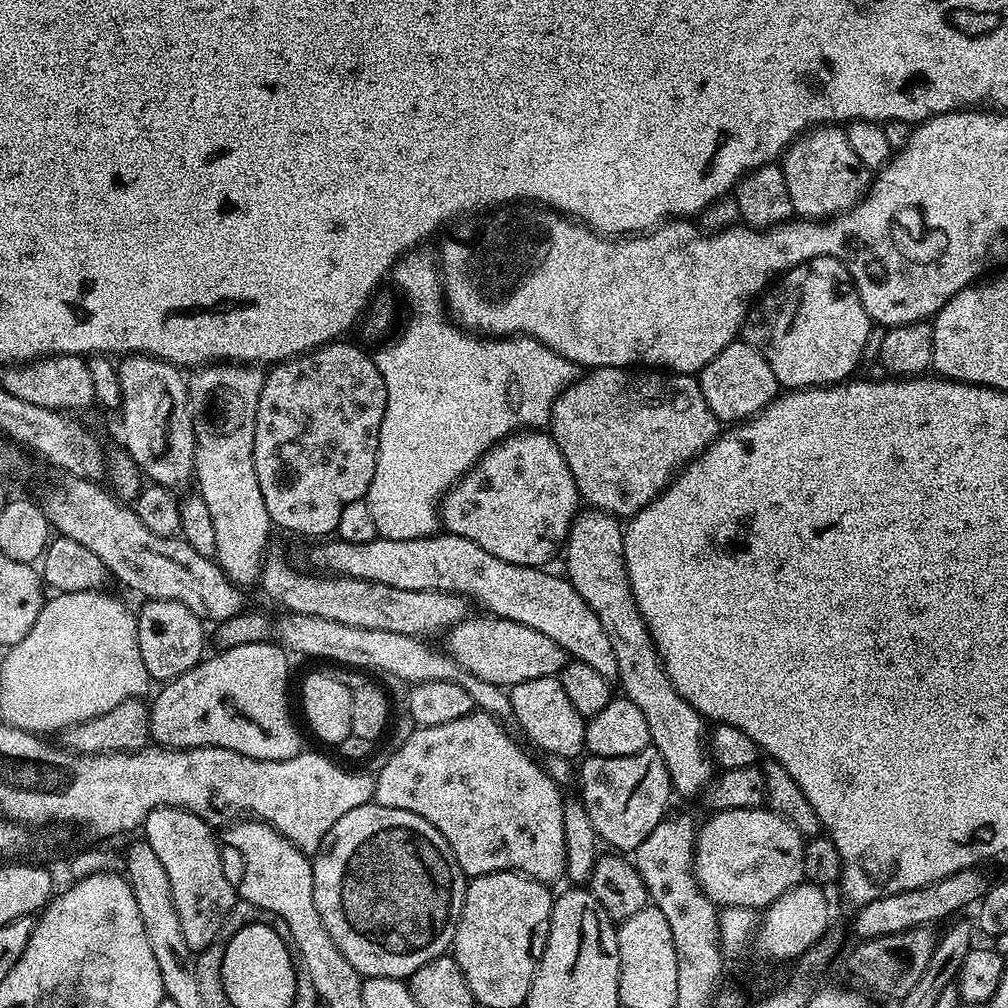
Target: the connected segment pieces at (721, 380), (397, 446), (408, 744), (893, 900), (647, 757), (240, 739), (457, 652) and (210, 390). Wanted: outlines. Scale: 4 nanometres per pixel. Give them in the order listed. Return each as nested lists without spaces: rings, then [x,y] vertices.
[[[740,338],[722,349],[698,373],[698,379],[706,406],[710,406],[720,422],[739,422],[757,416],[781,391],[780,383],[774,378],[774,370],[770,370],[770,362],[766,362],[766,358],[762,358],[754,346],[745,344]]]
[[[405,254],[396,262],[395,268],[390,273],[390,280],[400,287],[404,300],[408,303],[408,321],[400,328],[400,333],[393,340],[388,340],[377,352],[374,359],[382,378],[386,382],[386,414],[382,418],[382,430],[378,442],[378,458],[374,466],[374,478],[370,478],[367,501],[370,506],[370,514],[374,517],[377,537],[385,540],[409,540],[410,538],[426,538],[437,531],[440,524],[439,507],[444,498],[444,493],[461,480],[467,472],[480,460],[480,456],[490,446],[494,446],[502,438],[506,438],[512,432],[521,430],[540,430],[552,419],[552,407],[561,392],[570,387],[578,375],[577,365],[569,362],[564,356],[559,356],[554,350],[550,350],[542,342],[538,342],[532,336],[502,336],[499,338],[481,338],[460,327],[446,315],[444,303],[444,285],[442,272],[439,267],[432,265],[428,256],[416,256],[420,254]]]
[[[473,710],[462,718],[454,718],[454,722],[442,722],[440,726],[426,726],[425,728],[417,726],[413,728],[410,738],[406,738],[406,742],[402,742],[402,746],[398,746],[398,750],[389,755],[385,764],[379,765],[378,771],[380,773],[375,773],[372,786],[372,800],[378,806],[386,806],[390,810],[410,810],[410,814],[418,814],[422,818],[426,818],[426,822],[430,822],[430,826],[434,826],[434,830],[438,830],[438,834],[442,834],[442,838],[446,838],[450,850],[454,850],[454,858],[460,869],[464,871],[465,877],[471,878],[491,872],[520,872],[532,880],[541,882],[561,879],[565,875],[567,866],[566,839],[563,833],[565,797],[562,793],[560,794],[562,792],[561,785],[555,784],[548,777],[548,771],[544,769],[543,763],[539,759],[535,760],[527,752],[529,749],[523,743],[520,745],[504,728],[507,727],[495,716],[479,710]]]
[[[979,867],[967,868],[956,874],[950,874],[930,886],[922,886],[918,890],[906,890],[902,894],[890,894],[886,898],[878,898],[868,904],[860,904],[857,907],[856,921],[853,922],[852,928],[860,935],[861,941],[866,941],[876,936],[905,932],[923,924],[934,926],[938,924],[938,920],[947,921],[963,913],[960,911],[967,904],[975,905],[989,889],[989,881],[984,881],[984,876],[980,871]]]
[[[649,746],[638,754],[626,754],[618,758],[588,754],[579,764],[578,795],[584,801],[597,837],[612,847],[609,849],[619,850],[624,854],[631,853],[642,842],[646,842],[650,830],[654,830],[654,826],[664,820],[669,811],[668,799],[673,799],[674,796],[672,779],[666,770],[662,754]]]
[[[265,642],[220,648],[217,653],[217,656],[201,659],[199,664],[186,670],[186,674],[167,681],[161,687],[164,689],[150,700],[148,731],[151,739],[166,748],[225,748],[259,760],[285,760],[298,755],[302,744],[288,709],[289,657],[285,649],[279,643]]]
[[[469,615],[446,632],[448,655],[458,662],[458,666],[474,674],[474,678],[482,678],[482,682],[511,686],[530,682],[530,678],[559,677],[564,663],[569,663],[568,653],[562,650],[562,646],[558,646],[558,642],[554,642],[554,638],[546,638],[546,634],[530,630],[530,626],[522,626],[501,616],[476,615],[480,616]]]
[[[213,362],[207,366],[200,366],[195,369],[193,376],[187,377],[188,381],[188,409],[190,410],[190,418],[194,428],[194,438],[196,439],[196,471],[194,473],[194,484],[197,484],[198,495],[204,500],[207,509],[210,512],[211,521],[214,524],[215,545],[217,547],[215,561],[219,564],[222,571],[228,576],[229,580],[234,584],[247,586],[247,584],[255,585],[260,578],[260,570],[264,566],[266,553],[268,548],[268,528],[270,529],[270,521],[266,514],[266,502],[262,502],[262,490],[258,486],[258,474],[254,470],[254,422],[258,414],[258,398],[262,394],[262,386],[266,375],[263,367],[255,364],[238,364],[235,362]]]

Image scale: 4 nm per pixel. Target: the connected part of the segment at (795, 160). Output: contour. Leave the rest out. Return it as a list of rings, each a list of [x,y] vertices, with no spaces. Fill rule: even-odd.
[[[816,126],[784,149],[782,167],[792,211],[805,220],[823,221],[852,208],[870,187],[870,170],[854,154],[847,131],[840,126]]]

